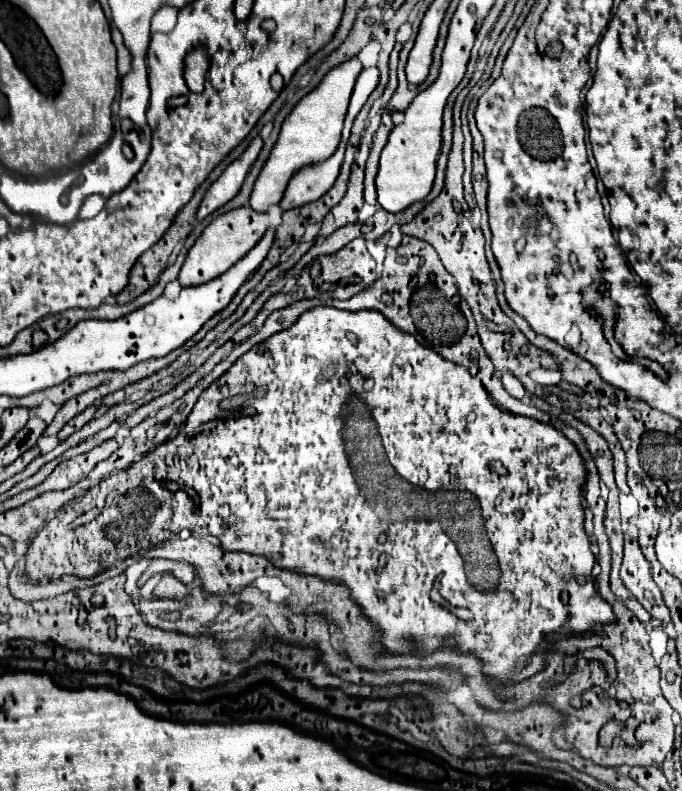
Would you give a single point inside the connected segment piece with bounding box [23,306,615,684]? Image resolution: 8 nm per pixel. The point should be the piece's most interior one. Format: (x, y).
(271, 473)

